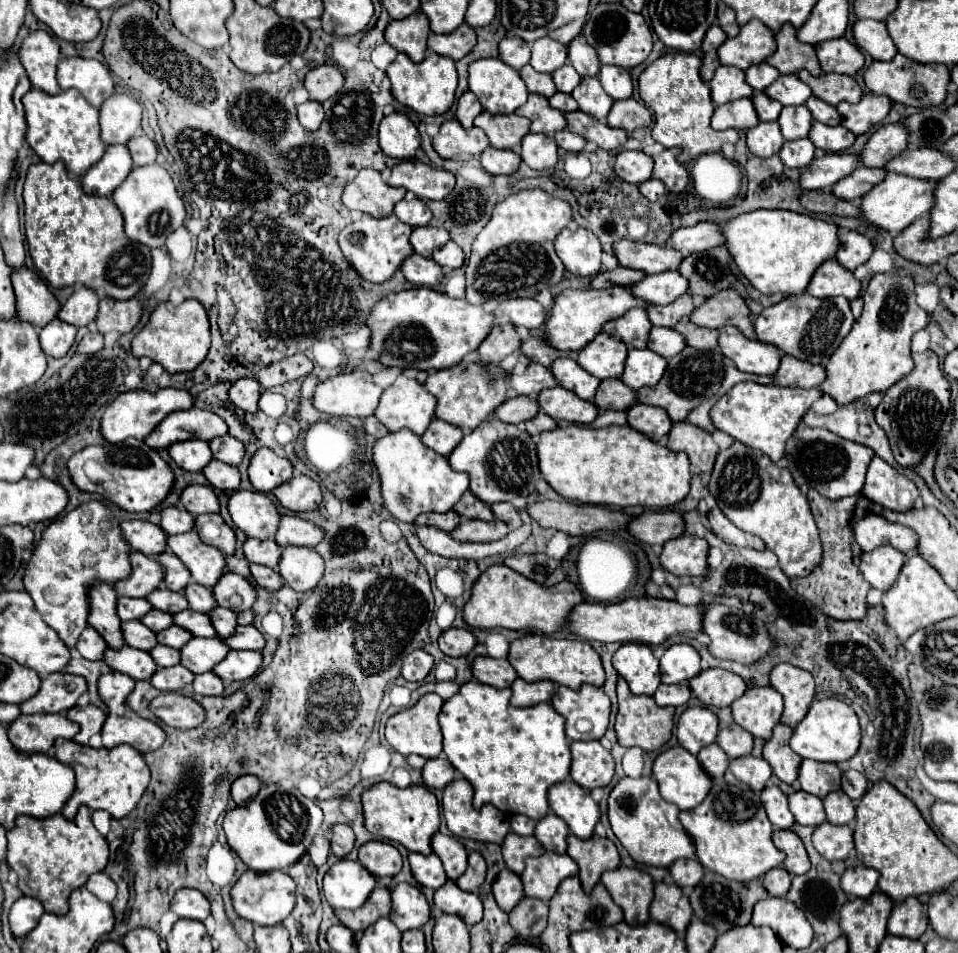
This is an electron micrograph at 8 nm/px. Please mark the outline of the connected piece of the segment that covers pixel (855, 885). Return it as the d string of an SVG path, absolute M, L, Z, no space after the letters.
M859 864L859 868L847 868L841 876L841 888L849 898L869 898L877 888L879 872L873 868L865 868Z

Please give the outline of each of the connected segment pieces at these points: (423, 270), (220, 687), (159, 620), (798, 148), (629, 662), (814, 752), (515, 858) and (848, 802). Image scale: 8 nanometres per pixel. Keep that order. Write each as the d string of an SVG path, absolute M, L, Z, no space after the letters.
M411 254L401 264L403 276L415 284L415 286L439 286L443 280L443 270L439 264L433 262L433 258L423 258L421 254Z
M215 672L199 674L193 680L193 692L197 692L197 694L219 696L219 694L223 694L223 690L225 690L225 682Z
M151 610L147 616L143 616L141 622L147 628L151 628L153 632L161 632L161 630L165 630L173 624L173 616L167 614L167 612L161 612L161 610Z
M801 138L801 140L785 142L779 152L779 158L787 168L807 168L813 160L813 152L815 152L815 146L811 144L811 140Z
M623 644L613 654L613 668L623 676L633 694L655 694L659 680L659 660L645 644Z
M837 698L815 700L811 704L807 716L793 730L793 738L791 738L791 748L801 758L809 758L809 760L817 760L817 762L825 762L819 758L841 758L841 760L833 760L835 764L853 758L859 750L859 744L861 744L859 720L857 720L853 708L849 704L845 704L843 700L837 700Z
M509 832L505 836L505 842L503 842L501 848L503 848L505 866L509 870L513 870L515 874L521 874L525 870L525 858L541 856L545 852L545 848L541 846L541 842L535 836L525 838L525 836L519 836L515 832Z
M835 790L835 792L827 794L823 804L825 804L827 822L831 822L831 824L853 824L855 804L851 798L847 798L847 794L843 790Z

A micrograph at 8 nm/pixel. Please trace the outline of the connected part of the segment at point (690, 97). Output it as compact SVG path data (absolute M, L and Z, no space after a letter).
M667 52L655 62L651 62L639 76L639 96L647 108L653 110L653 140L663 144L665 148L681 148L687 152L691 160L701 154L721 152L723 142L735 144L739 140L737 130L729 128L725 132L715 132L709 124L713 116L713 100L709 84L705 84L699 76L701 60L695 54L687 52Z

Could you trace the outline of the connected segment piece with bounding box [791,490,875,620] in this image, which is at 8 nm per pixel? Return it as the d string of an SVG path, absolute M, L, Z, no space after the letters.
M809 490L807 498L811 504L813 518L819 528L819 538L823 546L823 558L821 562L809 572L805 578L791 578L791 588L801 594L805 600L809 600L813 606L817 606L823 614L837 618L837 620L849 620L849 618L863 618L867 612L865 606L865 596L867 596L867 580L859 574L859 558L861 550L859 544L853 538L853 524L859 522L861 518L875 514L873 502L869 498L855 494L839 500L823 498L817 490Z

